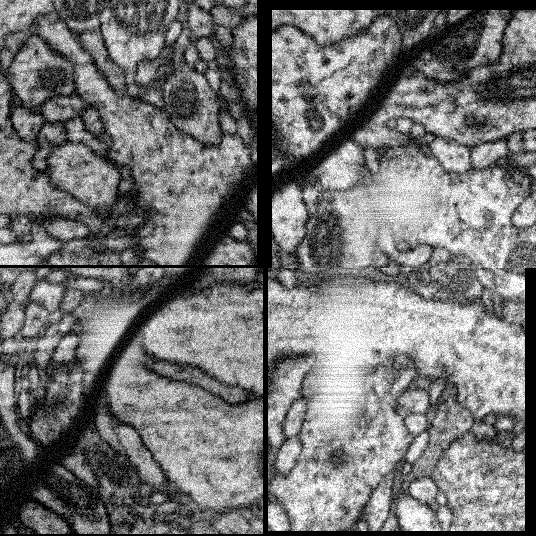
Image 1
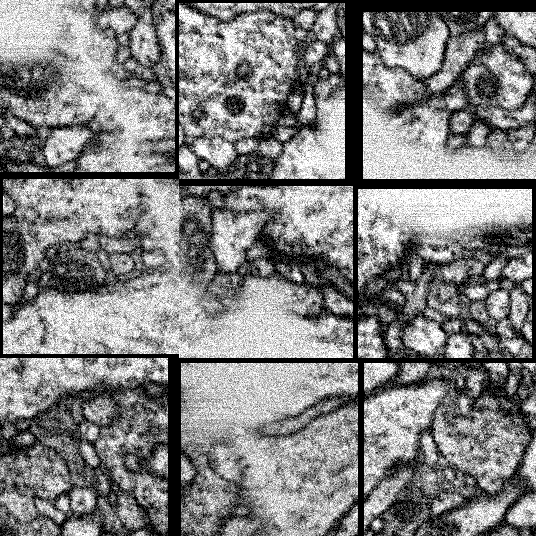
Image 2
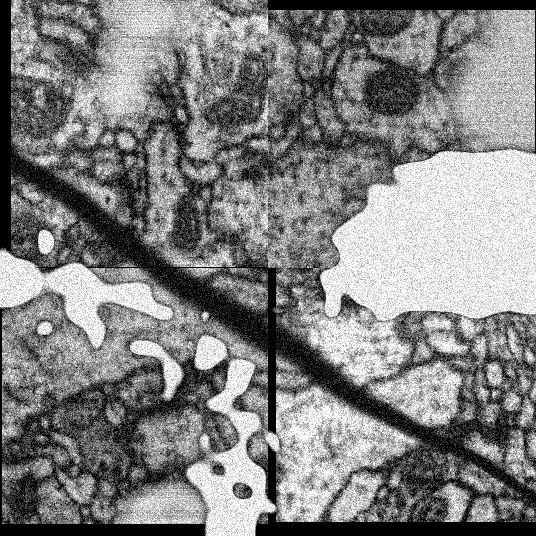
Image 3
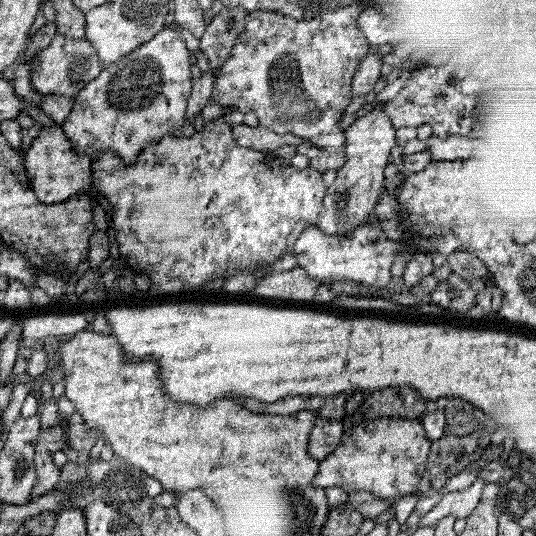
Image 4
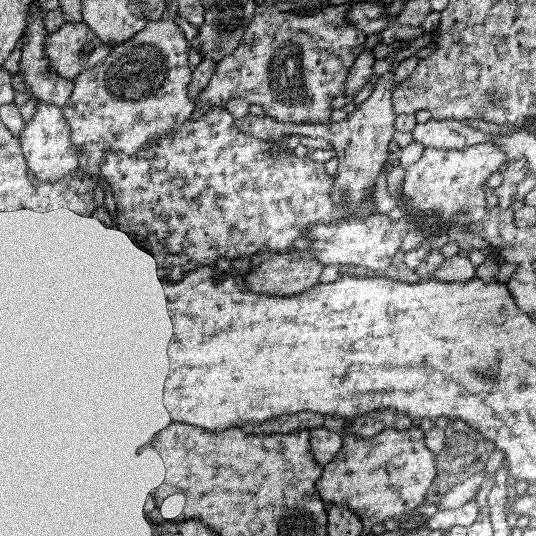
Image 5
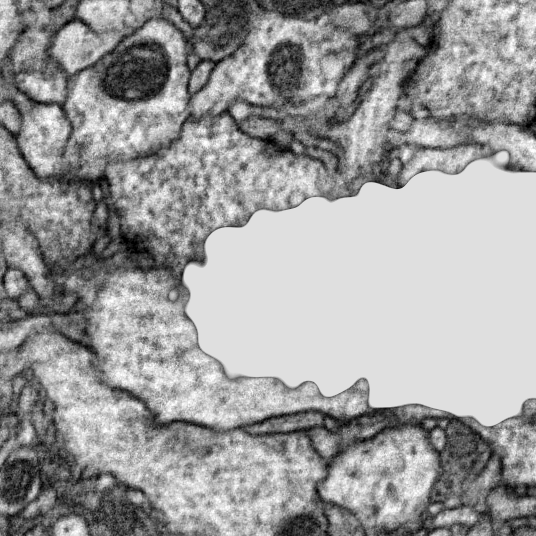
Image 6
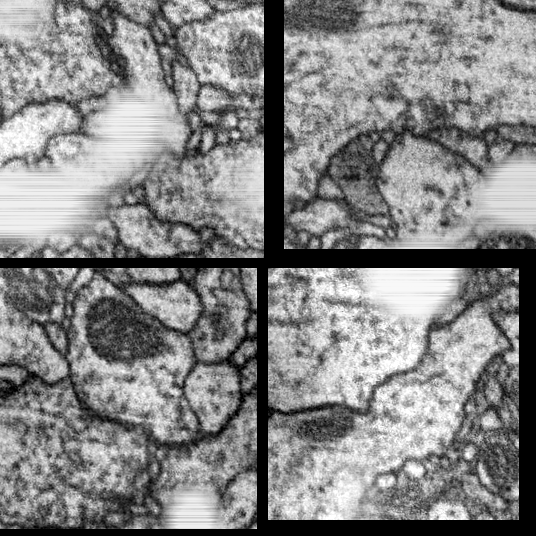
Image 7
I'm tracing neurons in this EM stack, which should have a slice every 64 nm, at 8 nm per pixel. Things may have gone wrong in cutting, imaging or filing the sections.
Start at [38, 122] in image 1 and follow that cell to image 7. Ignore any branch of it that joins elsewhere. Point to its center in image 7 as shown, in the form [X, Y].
[251, 374]

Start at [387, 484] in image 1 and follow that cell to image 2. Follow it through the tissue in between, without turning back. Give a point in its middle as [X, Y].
[132, 517]

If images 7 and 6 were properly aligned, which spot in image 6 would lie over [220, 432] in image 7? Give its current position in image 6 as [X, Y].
[35, 171]

